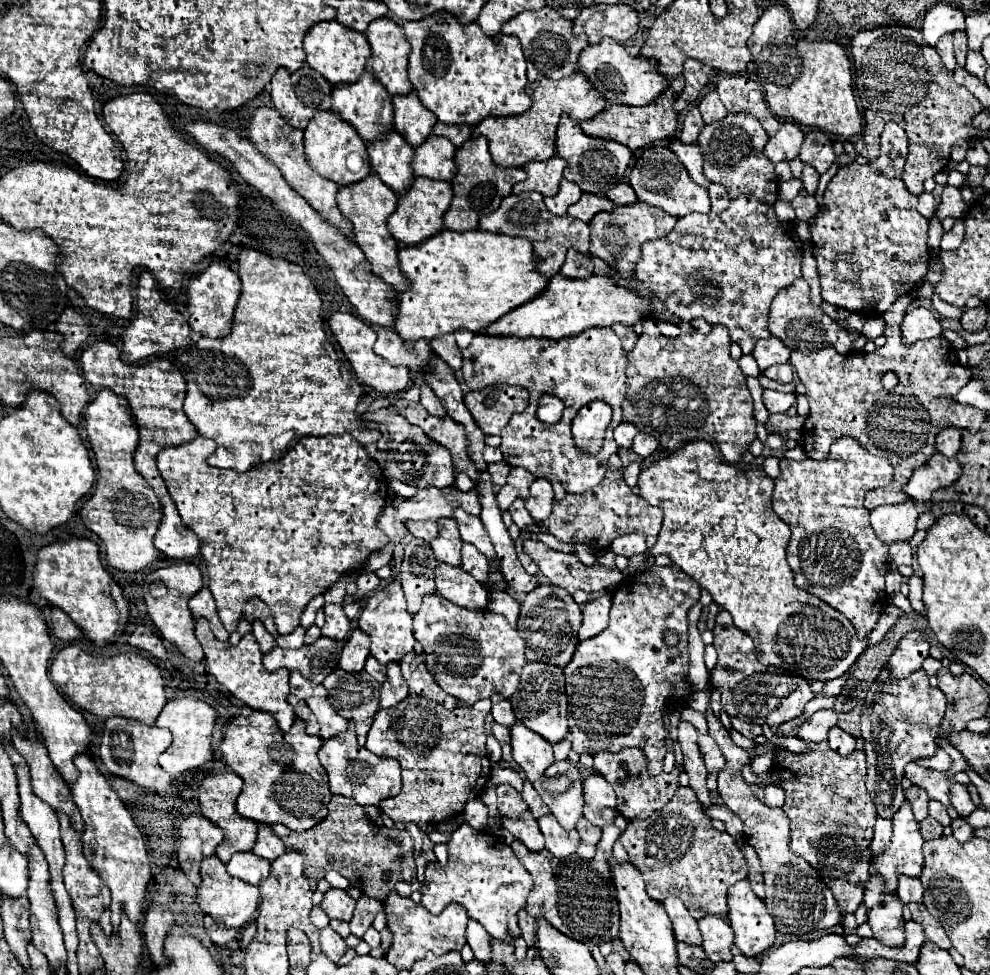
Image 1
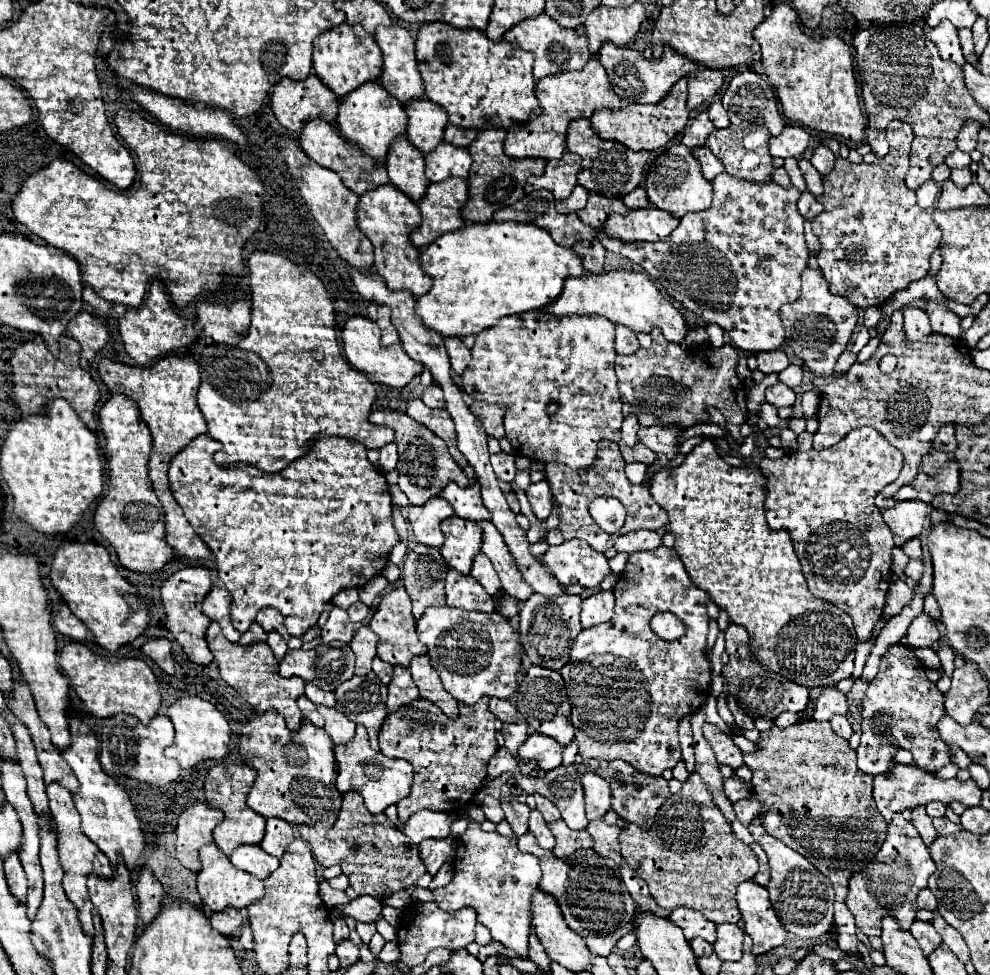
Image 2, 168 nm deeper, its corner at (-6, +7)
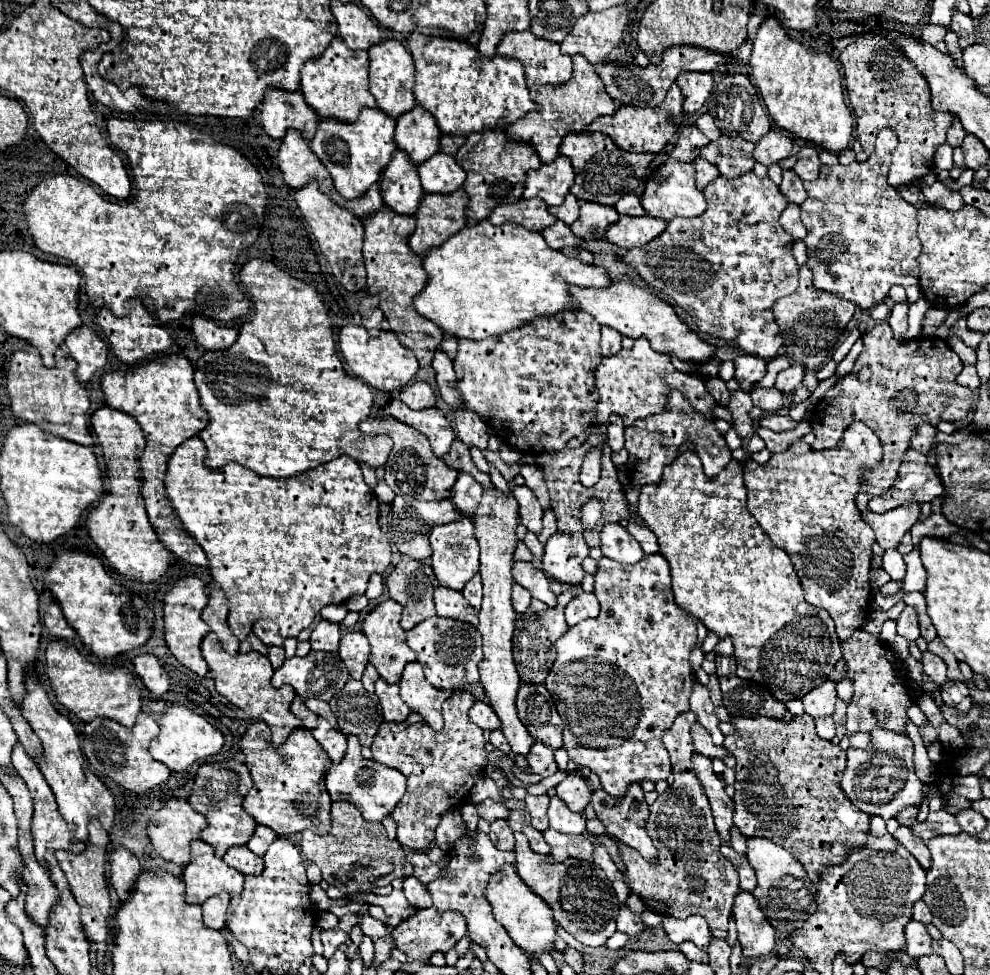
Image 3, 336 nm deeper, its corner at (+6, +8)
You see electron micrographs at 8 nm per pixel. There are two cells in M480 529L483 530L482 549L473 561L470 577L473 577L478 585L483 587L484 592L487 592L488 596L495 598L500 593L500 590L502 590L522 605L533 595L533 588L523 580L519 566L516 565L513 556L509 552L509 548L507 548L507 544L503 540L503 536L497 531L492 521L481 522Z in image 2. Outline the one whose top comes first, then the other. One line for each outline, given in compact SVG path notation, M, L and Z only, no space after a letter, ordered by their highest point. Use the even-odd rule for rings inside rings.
M492 521L481 522L480 529L483 530L481 552L493 564L493 568L495 568L497 576L499 576L500 590L519 601L519 604L522 605L533 595L533 588L523 580L519 566L516 565L507 544L503 540L503 536L497 531Z
M479 552L478 556L475 557L470 577L473 577L478 585L483 587L488 596L495 598L500 593L499 576L497 576L493 564L483 552Z

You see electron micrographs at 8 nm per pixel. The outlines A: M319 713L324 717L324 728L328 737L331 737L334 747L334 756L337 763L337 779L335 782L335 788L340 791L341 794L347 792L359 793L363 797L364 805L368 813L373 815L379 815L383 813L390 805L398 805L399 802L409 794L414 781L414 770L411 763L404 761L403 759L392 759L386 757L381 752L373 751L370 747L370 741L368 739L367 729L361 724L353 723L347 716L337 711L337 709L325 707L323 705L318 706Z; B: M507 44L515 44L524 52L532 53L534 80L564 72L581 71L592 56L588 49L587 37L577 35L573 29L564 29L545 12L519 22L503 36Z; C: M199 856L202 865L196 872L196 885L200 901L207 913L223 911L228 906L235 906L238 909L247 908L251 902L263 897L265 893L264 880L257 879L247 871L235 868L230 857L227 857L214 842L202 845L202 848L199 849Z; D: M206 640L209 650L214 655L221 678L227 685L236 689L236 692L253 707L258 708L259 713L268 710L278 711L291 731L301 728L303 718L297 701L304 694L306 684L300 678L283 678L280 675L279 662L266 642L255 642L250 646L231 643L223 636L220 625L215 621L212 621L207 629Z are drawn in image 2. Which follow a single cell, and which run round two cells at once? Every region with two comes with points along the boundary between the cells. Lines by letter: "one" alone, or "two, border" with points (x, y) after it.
A: two, border (356, 724), (353, 738), (348, 743), (336, 745)
B: one
C: one
D: one

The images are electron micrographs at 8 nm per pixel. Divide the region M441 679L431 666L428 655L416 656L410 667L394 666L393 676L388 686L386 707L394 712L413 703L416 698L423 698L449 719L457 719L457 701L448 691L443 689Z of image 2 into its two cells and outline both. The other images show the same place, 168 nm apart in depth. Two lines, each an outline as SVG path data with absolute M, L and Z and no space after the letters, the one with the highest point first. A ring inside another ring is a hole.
M428 655L414 657L408 669L420 698L439 708L440 712L443 711L444 716L449 717L449 719L457 719L457 701L448 691L443 689L439 675L431 666L430 657Z
M394 666L393 676L388 686L388 699L386 707L389 712L394 712L420 698L418 689L408 668Z

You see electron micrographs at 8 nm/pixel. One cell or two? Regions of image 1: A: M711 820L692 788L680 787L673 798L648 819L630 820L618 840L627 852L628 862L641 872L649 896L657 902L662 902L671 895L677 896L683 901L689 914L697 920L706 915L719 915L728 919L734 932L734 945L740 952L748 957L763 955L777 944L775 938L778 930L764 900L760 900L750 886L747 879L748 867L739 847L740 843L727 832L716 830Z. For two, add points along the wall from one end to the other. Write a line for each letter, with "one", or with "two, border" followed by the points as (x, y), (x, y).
A: two, border (746, 879), (740, 879), (727, 890), (726, 917)

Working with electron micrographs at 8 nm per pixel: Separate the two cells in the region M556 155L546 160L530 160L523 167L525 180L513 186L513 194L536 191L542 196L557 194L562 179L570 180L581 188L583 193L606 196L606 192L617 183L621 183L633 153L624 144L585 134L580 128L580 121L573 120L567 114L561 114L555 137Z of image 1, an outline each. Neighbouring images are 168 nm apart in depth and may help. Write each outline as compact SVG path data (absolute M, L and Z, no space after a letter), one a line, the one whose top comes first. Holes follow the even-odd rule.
M561 114L555 137L556 156L566 161L564 179L574 182L583 193L606 196L606 192L617 183L621 183L633 153L624 144L585 134L580 121L573 120L567 114Z
M553 155L546 160L530 160L522 167L526 174L525 180L517 182L513 186L512 193L536 191L547 197L557 194L561 180L564 179L563 172L566 168L566 161Z

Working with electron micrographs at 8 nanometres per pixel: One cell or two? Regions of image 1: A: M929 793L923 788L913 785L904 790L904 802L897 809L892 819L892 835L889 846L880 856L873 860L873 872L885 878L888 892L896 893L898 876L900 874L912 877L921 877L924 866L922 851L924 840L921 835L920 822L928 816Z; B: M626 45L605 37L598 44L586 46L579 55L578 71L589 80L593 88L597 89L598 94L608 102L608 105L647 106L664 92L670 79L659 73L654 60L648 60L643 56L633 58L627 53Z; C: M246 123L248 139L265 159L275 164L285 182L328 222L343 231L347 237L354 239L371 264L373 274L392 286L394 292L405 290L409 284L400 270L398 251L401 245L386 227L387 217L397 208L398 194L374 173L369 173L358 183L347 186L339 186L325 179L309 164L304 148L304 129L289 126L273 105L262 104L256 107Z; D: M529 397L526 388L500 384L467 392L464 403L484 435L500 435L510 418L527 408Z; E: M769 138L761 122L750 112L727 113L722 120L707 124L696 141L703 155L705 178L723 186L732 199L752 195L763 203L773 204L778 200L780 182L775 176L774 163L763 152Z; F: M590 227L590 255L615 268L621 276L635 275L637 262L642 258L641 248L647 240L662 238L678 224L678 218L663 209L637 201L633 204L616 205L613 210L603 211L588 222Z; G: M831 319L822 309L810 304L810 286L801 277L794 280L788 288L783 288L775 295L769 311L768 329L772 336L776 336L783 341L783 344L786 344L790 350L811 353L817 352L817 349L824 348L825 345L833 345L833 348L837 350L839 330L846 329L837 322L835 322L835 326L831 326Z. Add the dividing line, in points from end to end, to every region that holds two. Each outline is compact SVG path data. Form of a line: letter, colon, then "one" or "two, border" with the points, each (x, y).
A: two, border (904, 799), (906, 798), (911, 804), (912, 813), (919, 822)
B: one
C: two, border (340, 186), (335, 195), (336, 204), (349, 220), (353, 237)
D: one
E: one
F: one
G: one

